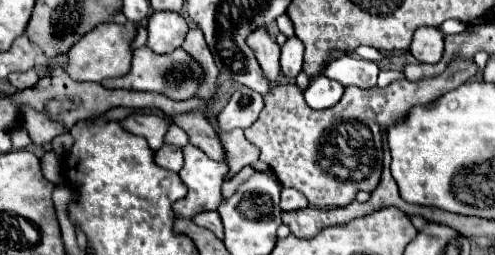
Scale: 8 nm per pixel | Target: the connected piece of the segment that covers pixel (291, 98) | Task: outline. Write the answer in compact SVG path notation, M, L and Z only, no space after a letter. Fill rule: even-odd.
M454 57L446 71L436 77L426 77L420 81L394 81L388 87L358 89L346 87L342 99L322 111L314 111L306 105L298 85L276 85L270 95L264 97L264 109L254 125L244 129L246 139L260 149L260 161L270 165L284 187L302 191L314 207L346 207L356 199L358 191L374 191L382 173L382 127L394 125L400 121L410 107L428 105L440 95L458 85L466 83L478 73L474 59ZM346 163L346 169L362 169L360 181L340 181L330 171Z

